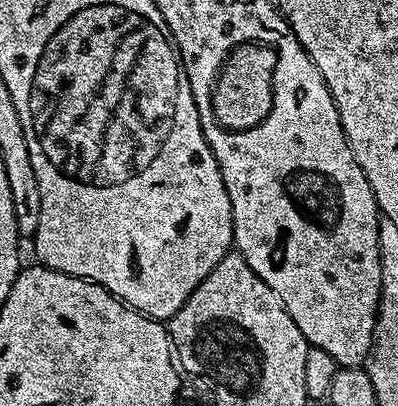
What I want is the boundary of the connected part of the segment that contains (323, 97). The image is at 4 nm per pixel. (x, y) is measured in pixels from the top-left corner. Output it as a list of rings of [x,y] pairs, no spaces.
[[[288,42],[286,44],[286,56],[278,64],[278,74],[284,76],[286,86],[292,84],[292,104],[290,104],[290,114],[286,114],[286,146],[272,148],[270,158],[262,158],[258,162],[252,162],[252,170],[248,168],[248,158],[220,158],[218,169],[222,175],[224,186],[228,190],[230,199],[230,209],[234,219],[234,242],[233,247],[242,253],[242,257],[252,266],[252,270],[260,279],[266,283],[270,289],[284,302],[292,322],[304,334],[307,345],[327,351],[332,356],[338,366],[362,366],[367,363],[371,355],[376,339],[376,329],[378,327],[378,306],[382,299],[382,255],[380,254],[380,242],[378,241],[378,221],[380,219],[380,209],[372,186],[364,174],[364,170],[356,162],[356,158],[350,149],[348,138],[344,134],[344,126],[340,122],[338,104],[336,97],[330,92],[330,87],[326,85],[326,77],[314,64],[312,57],[302,48],[301,42]]]

